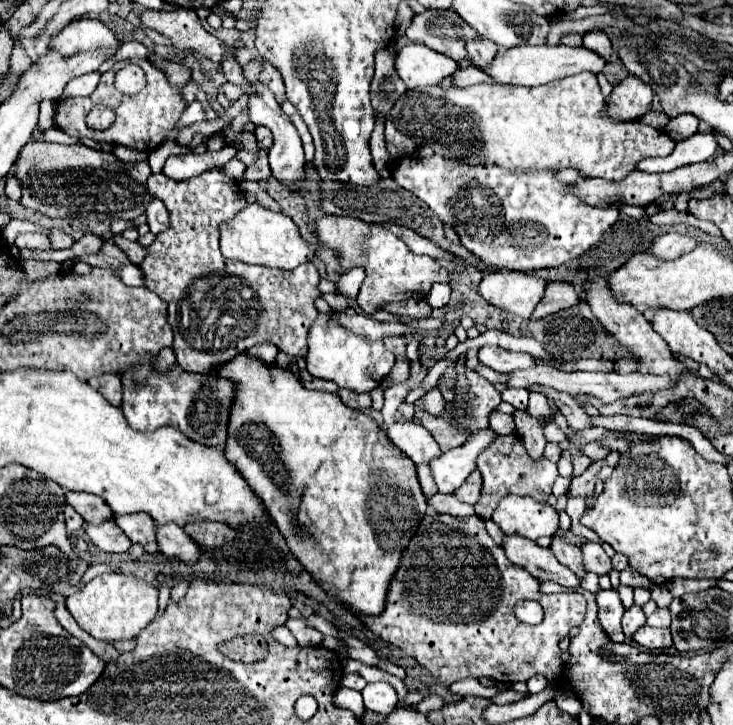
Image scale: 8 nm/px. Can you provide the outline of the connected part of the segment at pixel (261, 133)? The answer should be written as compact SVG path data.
M258 126L258 128L254 130L254 136L256 136L256 140L258 140L258 148L260 148L260 150L270 150L270 146L272 146L272 132L270 132L270 128Z

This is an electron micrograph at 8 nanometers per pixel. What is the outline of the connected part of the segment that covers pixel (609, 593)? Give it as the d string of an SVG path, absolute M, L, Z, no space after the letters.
M600 590L596 594L596 602L598 602L598 618L600 618L604 632L610 636L610 640L624 642L626 636L620 628L624 606L618 598L618 592L616 590Z

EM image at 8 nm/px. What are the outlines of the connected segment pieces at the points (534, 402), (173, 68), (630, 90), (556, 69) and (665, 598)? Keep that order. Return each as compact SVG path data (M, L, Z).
M530 392L530 404L528 404L526 412L530 412L530 416L538 418L542 424L548 424L552 420L550 404L546 402L546 396L540 392Z
M150 54L150 60L152 60L160 70L166 72L168 80L170 80L174 86L182 88L182 86L186 86L186 82L190 80L190 74L192 74L192 72L190 72L190 68L186 68L184 64L164 60L162 56L156 56L156 54Z
M626 76L614 86L612 94L606 98L608 116L616 122L636 120L650 110L652 96L654 92L646 82L638 80L636 76Z
M558 44L558 46L514 46L514 48L508 48L508 50L496 54L494 60L490 62L490 68L484 68L484 72L492 80L502 82L502 84L540 86L540 84L548 84L558 78L566 78L580 73L580 71L584 72L584 70L598 74L602 72L605 65L605 60L584 46L580 46L580 48L570 48L564 44Z
M654 586L650 592L652 592L652 600L654 600L660 608L666 608L666 606L672 602L672 594L666 592L666 586Z

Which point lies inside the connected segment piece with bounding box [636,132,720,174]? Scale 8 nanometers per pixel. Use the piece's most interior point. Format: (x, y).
(701, 147)

